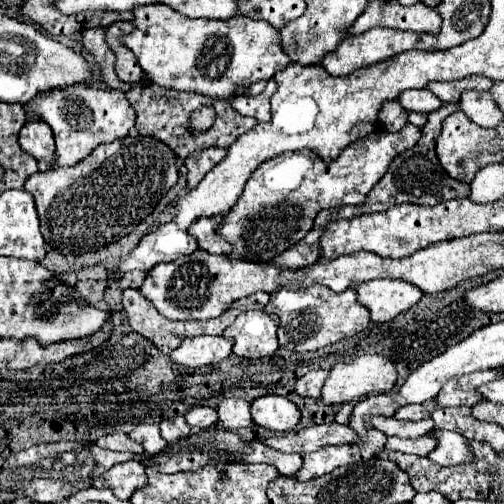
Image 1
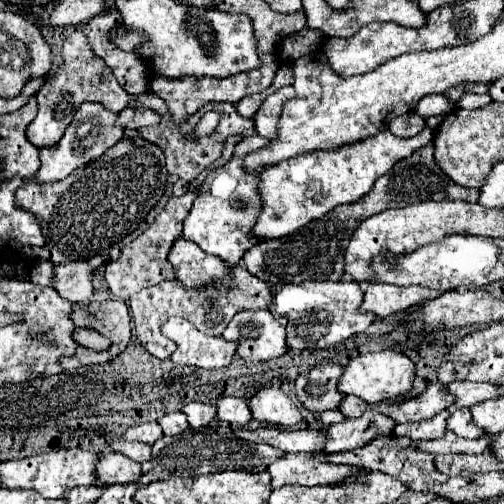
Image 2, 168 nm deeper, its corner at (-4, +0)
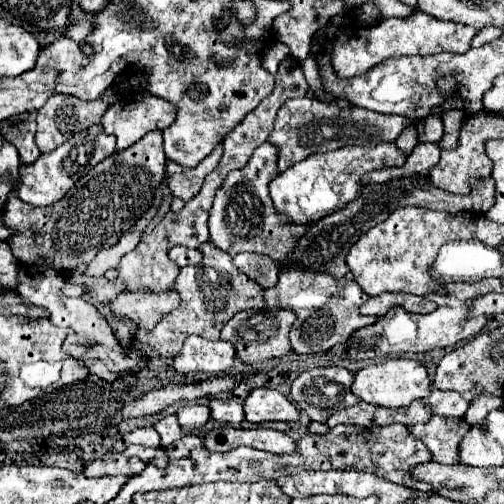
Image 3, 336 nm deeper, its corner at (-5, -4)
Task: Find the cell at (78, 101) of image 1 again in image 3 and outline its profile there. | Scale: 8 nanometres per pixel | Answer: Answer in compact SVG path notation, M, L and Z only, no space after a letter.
M93 124L91 128L85 128L83 132L75 134L69 142L61 144L59 148L41 154L35 164L27 164L19 168L21 182L17 186L17 196L33 206L49 206L55 204L63 194L79 180L81 172L91 170L95 164L99 164L103 158L111 156L115 152L115 136L109 136L103 132L101 124Z

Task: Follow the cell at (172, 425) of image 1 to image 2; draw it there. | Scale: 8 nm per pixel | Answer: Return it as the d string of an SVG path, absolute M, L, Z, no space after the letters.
M174 412L174 414L166 414L158 420L158 424L164 430L164 436L176 436L180 432L184 432L188 428L188 420L184 412Z

